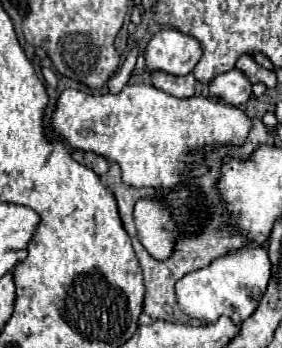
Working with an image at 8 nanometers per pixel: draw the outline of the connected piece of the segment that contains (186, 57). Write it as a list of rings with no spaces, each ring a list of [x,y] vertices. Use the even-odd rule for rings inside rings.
[[[177,29],[157,32],[145,48],[145,70],[185,76],[193,71],[201,58],[199,42]]]

